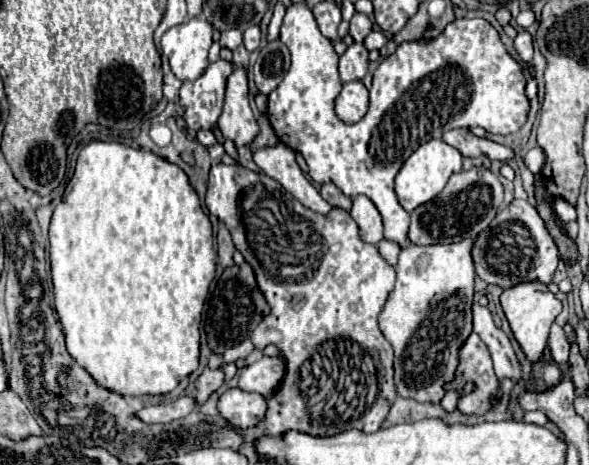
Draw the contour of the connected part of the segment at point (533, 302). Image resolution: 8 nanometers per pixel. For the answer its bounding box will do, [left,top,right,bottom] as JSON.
[501,283,561,363]

